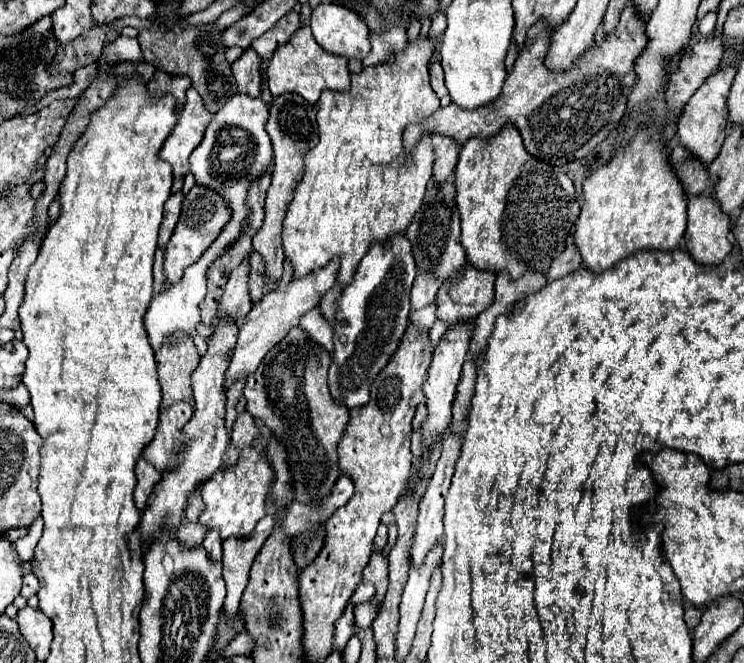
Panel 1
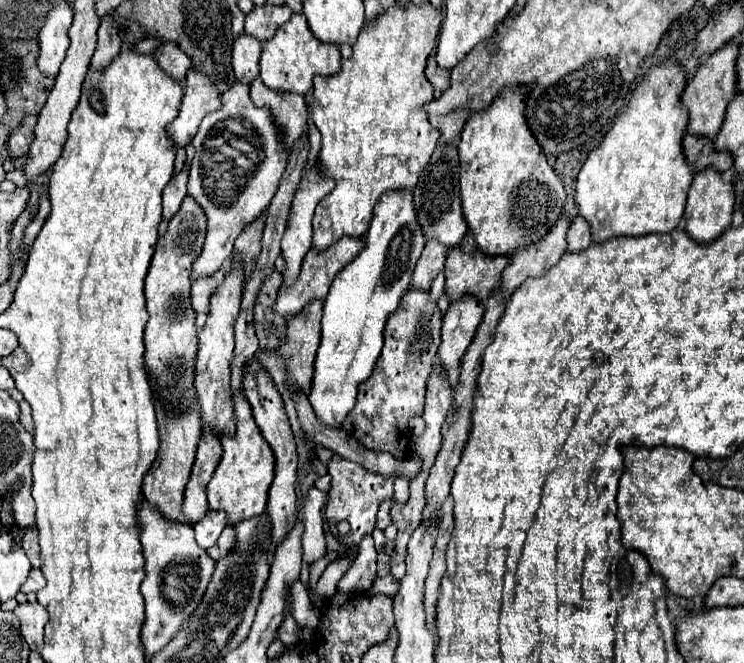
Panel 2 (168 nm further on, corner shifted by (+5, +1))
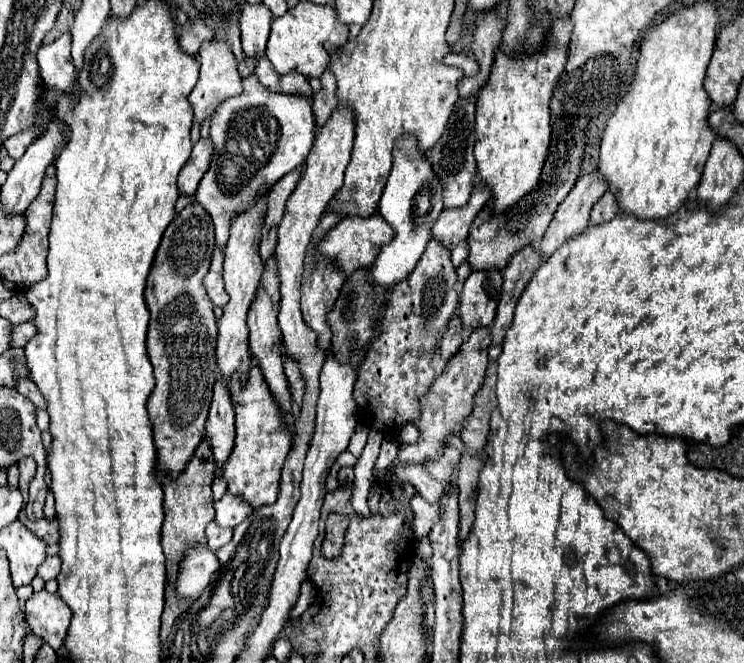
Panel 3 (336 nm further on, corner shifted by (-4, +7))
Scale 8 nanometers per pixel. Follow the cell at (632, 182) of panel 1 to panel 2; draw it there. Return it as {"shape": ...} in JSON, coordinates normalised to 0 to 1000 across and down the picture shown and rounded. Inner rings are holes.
{"shape":[[[894,90],[875,100],[851,136],[843,163],[827,178],[808,217],[792,229],[776,265],[776,314],[778,326],[792,332],[800,365],[813,365],[824,356],[864,356],[872,350],[891,353],[910,344],[921,317],[929,271],[934,265],[934,253],[923,244],[915,220],[926,184],[926,169],[915,157],[921,127],[923,115],[913,94]]]}

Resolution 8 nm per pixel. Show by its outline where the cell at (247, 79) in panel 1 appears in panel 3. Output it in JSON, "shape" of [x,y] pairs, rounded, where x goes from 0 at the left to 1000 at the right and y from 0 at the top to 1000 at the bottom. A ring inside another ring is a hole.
{"shape":[[[331,6],[323,24],[323,48],[325,48],[325,72],[333,87],[352,87],[358,81],[360,51],[363,51],[366,21],[355,6]]]}

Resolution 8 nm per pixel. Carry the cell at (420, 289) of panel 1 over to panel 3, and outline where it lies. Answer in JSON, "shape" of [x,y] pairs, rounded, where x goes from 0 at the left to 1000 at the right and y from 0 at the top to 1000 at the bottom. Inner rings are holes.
{"shape":[[[642,275],[624,314],[591,320],[591,326],[581,344],[581,359],[589,362],[602,377],[613,374],[618,365],[626,362],[632,338],[637,335],[640,323],[648,317],[648,311],[656,305],[656,299],[659,299],[659,287]]]}

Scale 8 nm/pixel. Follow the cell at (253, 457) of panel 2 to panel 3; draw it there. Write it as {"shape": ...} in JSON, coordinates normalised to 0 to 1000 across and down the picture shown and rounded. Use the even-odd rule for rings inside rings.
{"shape":[[[344,552],[336,555],[331,579],[312,573],[306,588],[317,618],[317,664],[315,679],[298,706],[298,721],[306,727],[306,742],[333,754],[339,766],[368,760],[374,748],[379,703],[392,673],[392,658],[387,655],[379,621],[374,618],[360,579],[355,576],[355,567]]]}

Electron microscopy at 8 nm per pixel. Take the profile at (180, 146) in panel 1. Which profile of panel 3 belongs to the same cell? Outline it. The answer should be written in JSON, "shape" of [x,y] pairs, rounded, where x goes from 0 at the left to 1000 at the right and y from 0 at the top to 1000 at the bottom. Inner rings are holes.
{"shape":[[[290,60],[272,66],[272,72],[266,78],[266,90],[269,90],[269,121],[261,130],[261,136],[255,139],[253,151],[261,166],[261,184],[272,187],[290,166],[290,160],[296,154],[301,154],[304,148],[320,145],[325,139],[325,127],[323,127],[325,118],[320,112],[320,100],[317,100],[317,90],[315,90],[306,66],[298,66]]]}

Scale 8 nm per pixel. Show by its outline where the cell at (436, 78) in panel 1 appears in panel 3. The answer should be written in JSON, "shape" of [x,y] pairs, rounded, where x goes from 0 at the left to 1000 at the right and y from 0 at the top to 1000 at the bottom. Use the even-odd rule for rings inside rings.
{"shape":[[[621,78],[621,81],[599,81],[597,84],[597,90],[594,90],[599,100],[613,100],[613,103],[618,103],[621,109],[624,109],[624,115],[640,115],[640,109],[642,109],[642,94],[637,90],[637,84],[634,81],[626,81],[626,78]]]}

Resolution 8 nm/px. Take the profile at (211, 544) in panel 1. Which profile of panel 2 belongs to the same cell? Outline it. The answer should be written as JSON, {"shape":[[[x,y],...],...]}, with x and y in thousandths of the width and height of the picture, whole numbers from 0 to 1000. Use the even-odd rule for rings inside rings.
{"shape":[[[278,769],[276,781],[270,781],[259,796],[262,796],[262,811],[265,821],[270,827],[284,827],[294,805],[300,802],[300,796],[305,793],[305,775],[302,772],[289,772],[289,769]]]}

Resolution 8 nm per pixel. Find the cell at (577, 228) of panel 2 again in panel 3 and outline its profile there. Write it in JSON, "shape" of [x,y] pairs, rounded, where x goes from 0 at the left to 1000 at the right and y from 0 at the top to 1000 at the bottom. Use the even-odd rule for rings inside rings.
{"shape":[[[815,290],[796,314],[793,320],[793,335],[790,341],[804,341],[804,338],[812,338],[812,335],[820,335],[825,326],[831,323],[831,308],[825,302],[825,296],[820,290]]]}

